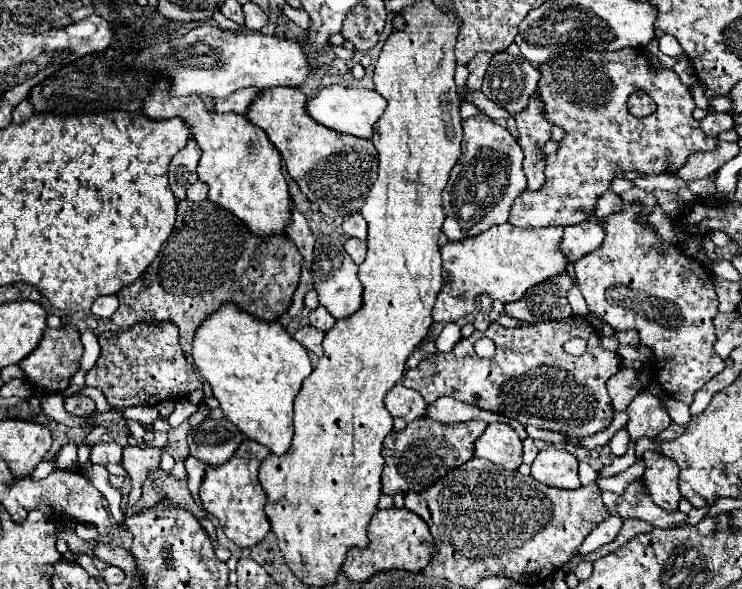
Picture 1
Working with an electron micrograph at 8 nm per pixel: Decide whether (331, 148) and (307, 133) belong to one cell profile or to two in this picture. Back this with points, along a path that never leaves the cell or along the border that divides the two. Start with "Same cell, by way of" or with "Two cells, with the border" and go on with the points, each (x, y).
Same cell, by way of (319, 144)

